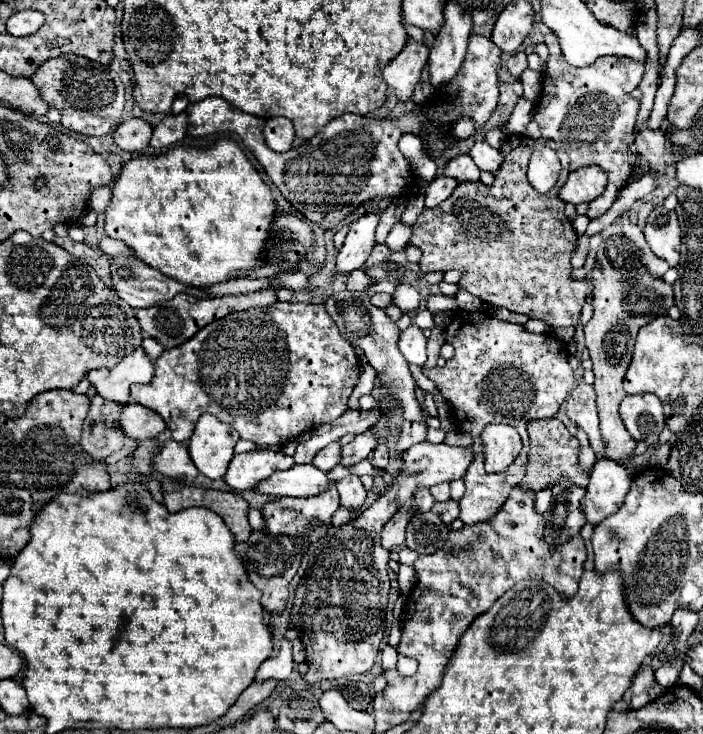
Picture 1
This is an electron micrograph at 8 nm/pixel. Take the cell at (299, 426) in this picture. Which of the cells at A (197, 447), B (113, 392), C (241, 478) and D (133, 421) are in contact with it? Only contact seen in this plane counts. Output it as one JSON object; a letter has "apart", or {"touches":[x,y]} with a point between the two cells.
{"A":{"touches":[219,419]},"B":{"touches":[143,383]},"C":{"touches":[268,448]},"D":{"touches":[153,411]}}

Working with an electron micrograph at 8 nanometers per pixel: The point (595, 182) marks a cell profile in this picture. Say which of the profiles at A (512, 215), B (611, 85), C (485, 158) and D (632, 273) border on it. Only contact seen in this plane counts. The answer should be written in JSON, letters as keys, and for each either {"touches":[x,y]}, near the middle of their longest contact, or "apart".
{"A":{"touches":[560,189]},"B":{"touches":[601,169]},"C":"apart","D":"apart"}

